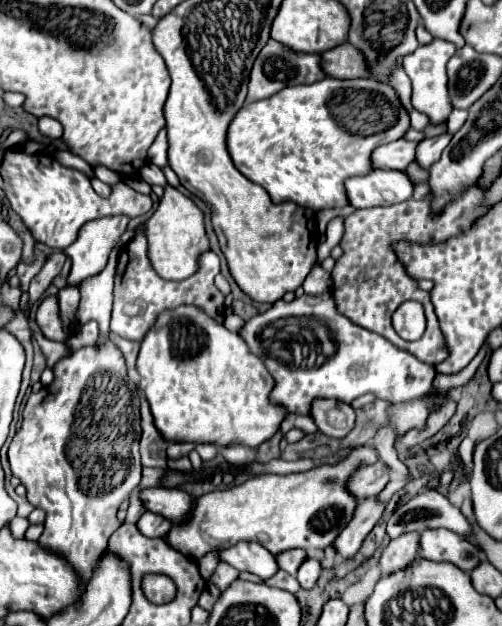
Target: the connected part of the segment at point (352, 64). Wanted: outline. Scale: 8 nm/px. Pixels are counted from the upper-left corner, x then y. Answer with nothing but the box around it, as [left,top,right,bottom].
[321,44,365,78]

